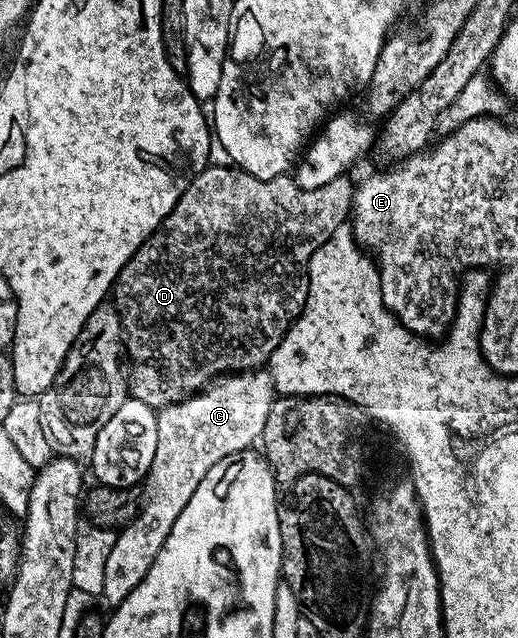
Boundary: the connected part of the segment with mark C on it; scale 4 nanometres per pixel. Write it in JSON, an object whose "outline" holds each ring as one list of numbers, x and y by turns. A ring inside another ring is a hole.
{"outline":[[254,369,222,378,193,398,185,400,184,403,167,405,157,411,155,457,143,480,145,495,143,491,137,516,116,532,111,553,107,553,107,561,103,565,103,589,100,598,106,599,110,608,120,605,127,597,127,593,131,593,131,589,135,589,135,585,139,585,139,581,147,577,147,569,151,569,155,557,159,557,159,549,163,549,163,541,167,541,175,521,179,521,179,513,187,509,187,501,191,501,191,493,199,489,199,481,203,481,203,477,207,477,207,473,211,473,211,469,219,465,223,457,248,451,260,440,263,429,267,425,267,417,273,408,274,398,273,378,269,376,268,370]]}

